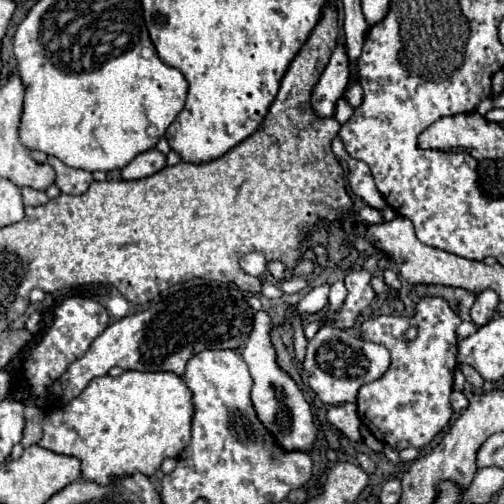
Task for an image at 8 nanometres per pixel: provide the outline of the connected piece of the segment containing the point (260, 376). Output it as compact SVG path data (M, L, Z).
M259 310L253 320L253 330L251 330L249 342L245 344L245 348L241 352L243 360L247 362L247 366L251 370L253 382L255 382L253 392L251 392L251 402L257 412L257 418L267 428L267 432L271 434L271 438L275 440L275 444L279 448L283 448L285 452L295 452L295 450L311 452L313 444L317 440L315 418L313 418L309 402L305 400L301 388L297 386L297 382L277 364L275 348L271 342L271 330L273 330L271 316L267 312Z

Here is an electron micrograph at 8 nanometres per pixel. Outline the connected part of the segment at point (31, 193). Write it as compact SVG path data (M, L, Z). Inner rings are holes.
M21 188L21 194L23 194L23 204L25 204L25 206L39 206L39 204L45 204L45 202L49 200L43 190Z

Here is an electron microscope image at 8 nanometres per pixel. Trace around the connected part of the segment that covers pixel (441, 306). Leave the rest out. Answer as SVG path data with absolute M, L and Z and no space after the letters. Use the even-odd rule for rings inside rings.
M423 298L417 306L415 316L377 316L377 318L369 318L367 322L363 322L361 338L383 344L391 352L389 370L379 380L361 386L359 396L357 396L357 408L359 408L361 422L371 430L371 434L377 440L381 440L397 450L405 450L409 446L425 448L449 424L449 420L453 416L449 396L453 392L453 372L457 368L455 328L459 324L461 324L459 316L449 308L447 300L443 300L443 298ZM413 322L415 322L419 334L415 340L407 340L405 332L409 330L409 326L413 326Z

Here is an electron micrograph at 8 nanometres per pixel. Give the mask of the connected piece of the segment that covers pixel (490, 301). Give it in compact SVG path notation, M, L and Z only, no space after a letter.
M493 290L481 292L477 296L473 308L471 308L471 320L473 320L473 324L475 326L485 326L491 320L497 304L499 304L499 298L497 298L497 294Z

